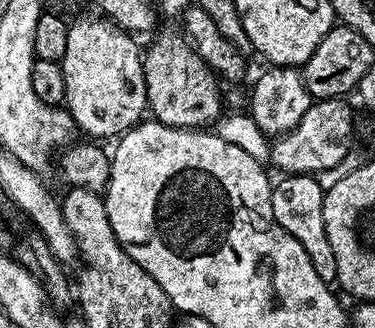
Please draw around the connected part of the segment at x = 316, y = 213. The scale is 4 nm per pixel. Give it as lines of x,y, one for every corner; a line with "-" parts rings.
286,175
283,180
273,184
271,194
271,210
275,214
275,222
287,230
307,250
307,258
311,258
311,266
315,266
315,274
323,278
323,282
332,285
337,279
335,266
335,250
331,250
331,242
327,238
327,226
323,222
323,202
326,191
321,189
316,175

